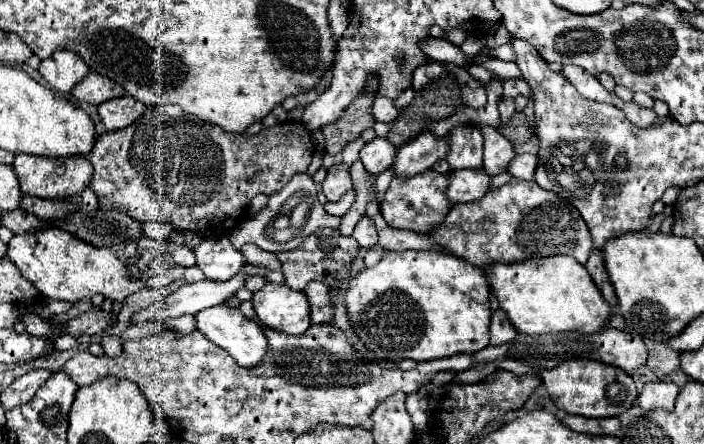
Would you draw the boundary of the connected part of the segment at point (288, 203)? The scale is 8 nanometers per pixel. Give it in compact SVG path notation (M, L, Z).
M297 173L279 193L269 195L269 201L265 207L261 207L251 219L243 221L237 231L231 233L231 243L241 249L245 243L253 243L257 247L261 247L263 251L271 251L271 253L283 253L289 249L295 249L303 243L303 239L307 235L311 235L313 231L317 231L319 227L331 227L337 229L339 227L339 217L329 215L323 205L317 199L317 189L311 177L307 177L305 173Z

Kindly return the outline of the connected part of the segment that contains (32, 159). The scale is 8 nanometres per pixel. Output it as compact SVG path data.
M15 155L13 169L21 181L21 191L35 197L47 197L47 199L79 199L81 191L89 185L93 167L83 155L75 157L39 157L39 155Z

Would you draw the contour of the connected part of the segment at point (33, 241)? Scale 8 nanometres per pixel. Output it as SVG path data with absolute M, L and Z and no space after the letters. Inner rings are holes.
M47 227L43 233L23 233L15 235L9 241L7 257L17 265L21 275L29 279L39 293L43 293L49 299L61 299L61 301L81 301L89 299L93 293L103 293L105 297L117 301L123 301L131 293L143 289L143 283L131 281L127 277L125 261L135 255L137 243L127 241L113 247L95 247L87 245L87 241L79 241L73 233L67 233L59 227Z

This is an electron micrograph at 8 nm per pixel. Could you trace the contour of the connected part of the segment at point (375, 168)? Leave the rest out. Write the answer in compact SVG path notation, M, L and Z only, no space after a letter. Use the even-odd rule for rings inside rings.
M375 137L373 141L365 143L361 153L359 153L359 159L363 161L365 169L371 173L371 175L379 175L381 171L389 169L391 163L393 163L393 157L395 157L395 147L383 139L383 137Z

